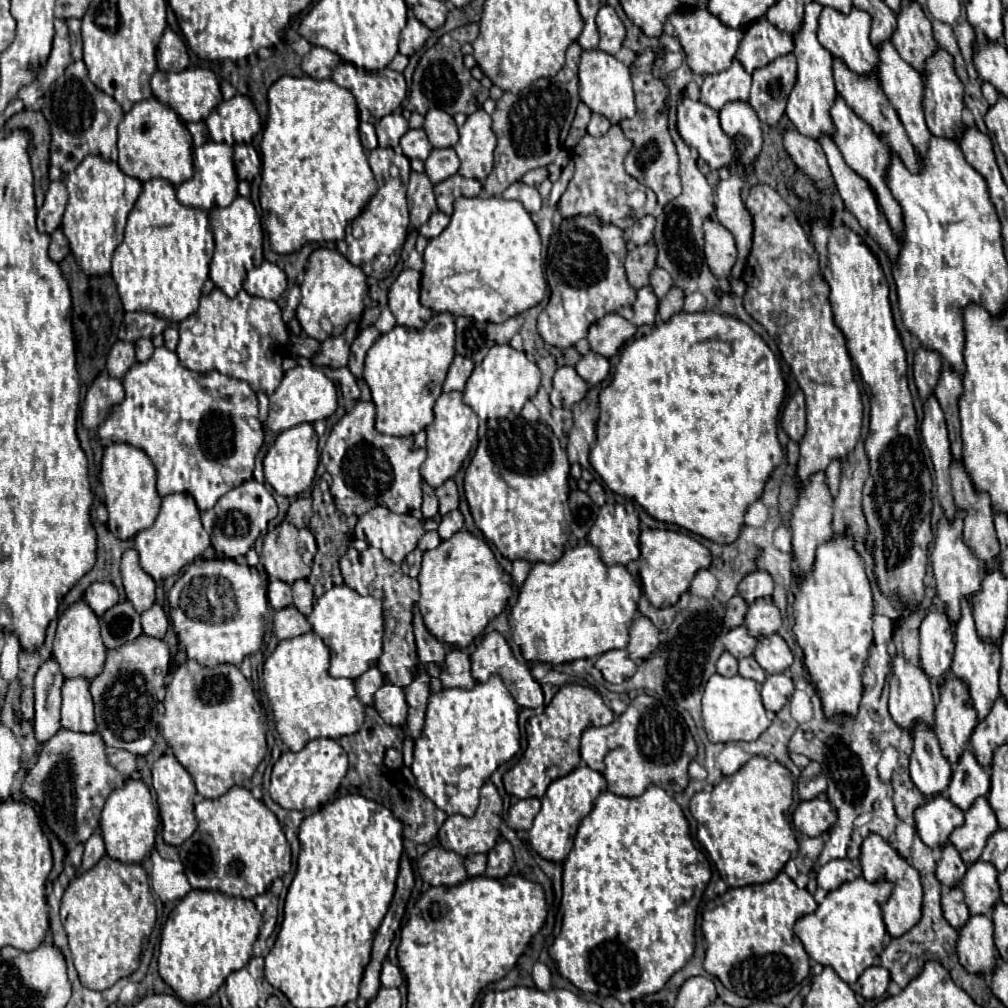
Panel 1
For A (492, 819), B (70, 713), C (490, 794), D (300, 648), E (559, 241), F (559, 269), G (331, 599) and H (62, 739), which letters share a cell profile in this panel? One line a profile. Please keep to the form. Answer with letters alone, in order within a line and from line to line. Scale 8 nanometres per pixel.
A C
B
D
E F
G
H

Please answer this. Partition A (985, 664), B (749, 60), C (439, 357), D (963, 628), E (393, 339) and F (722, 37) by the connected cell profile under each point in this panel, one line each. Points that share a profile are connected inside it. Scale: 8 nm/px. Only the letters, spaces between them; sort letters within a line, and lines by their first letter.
A D
B
C E
F

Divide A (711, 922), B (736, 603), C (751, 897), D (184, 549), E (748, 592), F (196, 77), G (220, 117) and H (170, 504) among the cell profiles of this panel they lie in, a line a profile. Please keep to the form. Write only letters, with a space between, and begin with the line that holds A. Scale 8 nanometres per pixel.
A C
B
D H
E
F
G

